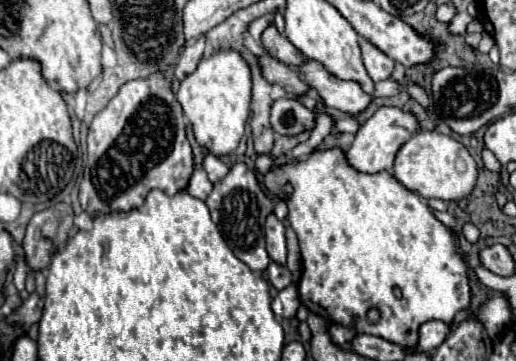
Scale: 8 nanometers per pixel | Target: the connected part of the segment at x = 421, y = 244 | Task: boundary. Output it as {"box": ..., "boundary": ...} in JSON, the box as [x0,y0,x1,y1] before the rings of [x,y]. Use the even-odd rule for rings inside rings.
{"box":[262,148,470,344],"boundary":[[[328,148],[328,150],[314,150],[310,152],[308,160],[298,160],[298,162],[290,162],[290,164],[282,164],[282,166],[272,166],[266,174],[264,174],[264,180],[262,180],[264,188],[268,194],[284,200],[288,204],[288,218],[290,218],[290,226],[294,228],[294,232],[300,236],[300,256],[302,256],[302,272],[300,272],[300,280],[298,280],[298,294],[300,294],[300,302],[314,314],[330,320],[330,322],[336,322],[336,324],[354,324],[358,334],[376,334],[376,336],[382,336],[394,344],[414,344],[416,336],[418,336],[418,328],[420,324],[428,322],[428,320],[454,320],[454,316],[468,308],[470,304],[470,280],[468,280],[468,266],[462,258],[462,254],[456,250],[456,244],[454,244],[454,238],[456,234],[446,228],[440,220],[434,218],[434,214],[430,212],[428,204],[424,202],[424,198],[420,198],[416,192],[408,190],[404,184],[400,184],[394,174],[382,170],[378,174],[364,174],[356,168],[352,168],[346,160],[346,154],[342,152],[342,148]],[[284,184],[290,184],[292,186],[292,194],[286,196],[284,194]],[[398,286],[402,290],[402,298],[396,298],[392,288]],[[376,306],[380,312],[382,312],[382,318],[378,324],[370,324],[366,320],[366,312]]]}

